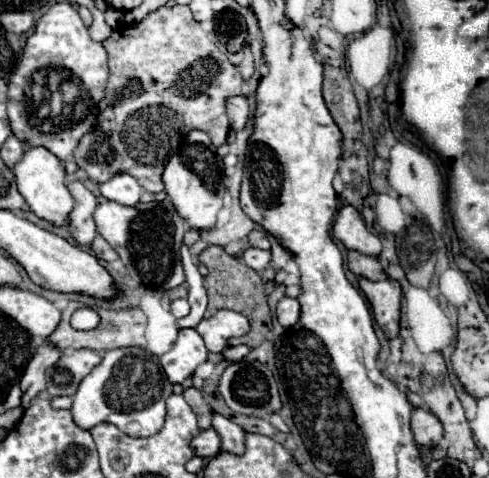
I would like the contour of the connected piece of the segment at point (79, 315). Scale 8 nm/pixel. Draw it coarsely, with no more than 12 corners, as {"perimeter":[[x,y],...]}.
{"perimeter":[[81,308],[71,324],[77,330],[91,330],[99,324],[97,312]]}

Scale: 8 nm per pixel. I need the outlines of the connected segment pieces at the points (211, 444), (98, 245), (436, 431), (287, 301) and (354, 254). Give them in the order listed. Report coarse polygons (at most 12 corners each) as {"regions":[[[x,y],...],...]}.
{"regions":[[[213,428],[201,430],[191,448],[195,456],[213,458],[221,438]],[[97,236],[91,250],[97,258],[113,262],[117,252]],[[413,408],[411,430],[419,446],[437,446],[443,436],[439,418]],[[295,298],[279,300],[275,312],[283,328],[291,328],[301,316]],[[349,250],[347,266],[355,276],[377,280],[383,272],[375,256]]]}

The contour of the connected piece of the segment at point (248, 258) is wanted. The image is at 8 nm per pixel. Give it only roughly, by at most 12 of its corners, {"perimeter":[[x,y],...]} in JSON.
{"perimeter":[[247,248],[243,262],[253,270],[265,270],[271,254],[259,248]]}

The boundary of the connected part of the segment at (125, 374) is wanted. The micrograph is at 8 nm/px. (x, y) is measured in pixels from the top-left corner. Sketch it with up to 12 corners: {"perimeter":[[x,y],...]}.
{"perimeter":[[143,348],[107,350],[81,380],[81,428],[133,438],[165,424],[171,384]]}

